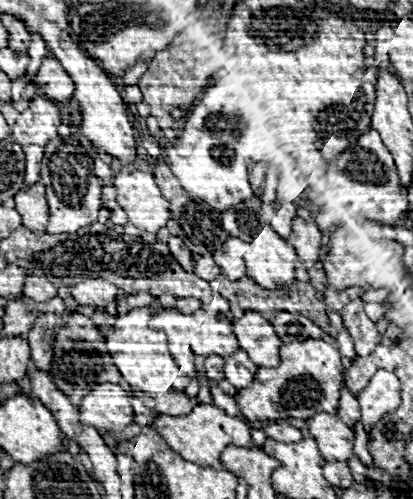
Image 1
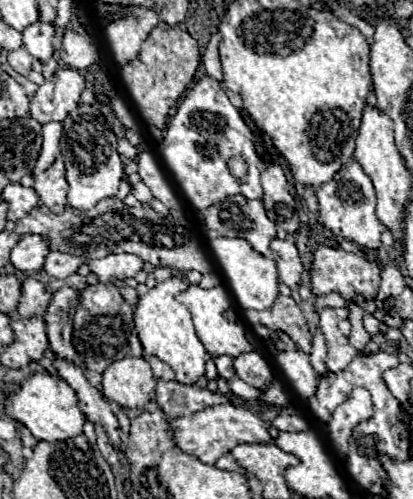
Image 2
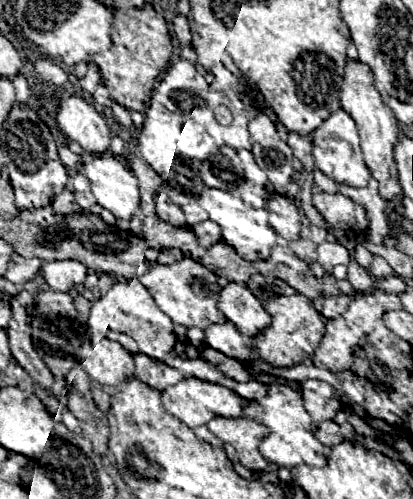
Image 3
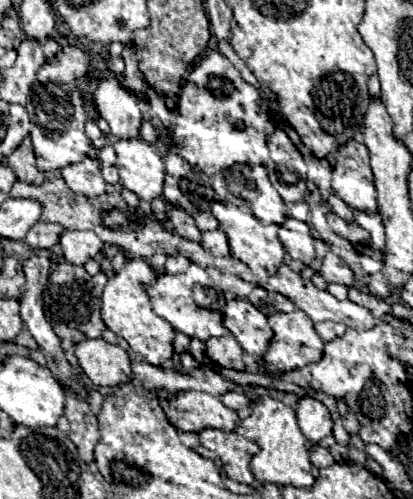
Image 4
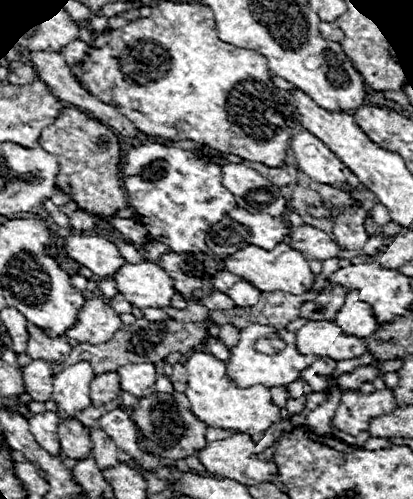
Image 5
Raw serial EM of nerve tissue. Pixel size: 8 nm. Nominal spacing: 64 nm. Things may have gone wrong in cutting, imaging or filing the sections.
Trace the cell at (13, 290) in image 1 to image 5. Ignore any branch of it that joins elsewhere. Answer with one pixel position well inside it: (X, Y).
(72, 389)

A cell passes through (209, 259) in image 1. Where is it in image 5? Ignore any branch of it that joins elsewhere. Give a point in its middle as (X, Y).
(225, 281)

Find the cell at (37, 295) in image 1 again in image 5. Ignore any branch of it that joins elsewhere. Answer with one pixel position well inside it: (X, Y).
(105, 388)

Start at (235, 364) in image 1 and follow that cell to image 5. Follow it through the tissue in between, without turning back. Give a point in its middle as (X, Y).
(343, 347)

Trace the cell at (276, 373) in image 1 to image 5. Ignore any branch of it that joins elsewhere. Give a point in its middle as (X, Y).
(389, 294)

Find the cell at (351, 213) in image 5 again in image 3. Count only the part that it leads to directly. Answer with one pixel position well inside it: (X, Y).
(329, 255)

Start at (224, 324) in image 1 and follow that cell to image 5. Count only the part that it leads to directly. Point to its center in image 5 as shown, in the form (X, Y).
(248, 366)

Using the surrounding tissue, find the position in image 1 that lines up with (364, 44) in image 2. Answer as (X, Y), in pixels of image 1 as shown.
(367, 44)

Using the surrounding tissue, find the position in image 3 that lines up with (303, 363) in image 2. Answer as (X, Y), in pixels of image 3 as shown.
(305, 306)

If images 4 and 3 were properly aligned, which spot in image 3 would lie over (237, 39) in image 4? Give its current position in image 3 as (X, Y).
(203, 54)

